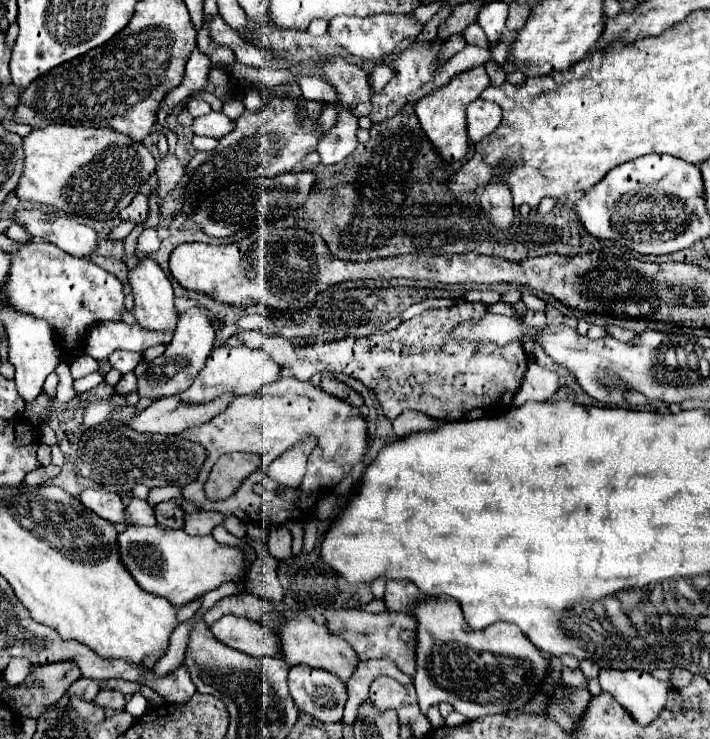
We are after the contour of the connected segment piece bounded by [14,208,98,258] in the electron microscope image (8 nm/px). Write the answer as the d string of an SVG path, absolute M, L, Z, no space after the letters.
M32 208L20 210L14 220L18 220L36 238L56 244L70 256L88 258L98 246L98 232L86 224L80 224L68 216L58 216L48 210Z

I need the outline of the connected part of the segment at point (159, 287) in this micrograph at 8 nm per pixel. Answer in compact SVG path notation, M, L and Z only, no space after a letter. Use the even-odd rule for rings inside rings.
M142 258L140 264L128 272L128 280L132 286L132 296L134 296L134 316L138 324L146 330L154 332L170 332L174 334L176 322L178 322L178 312L174 308L174 290L162 268L152 260L152 258Z

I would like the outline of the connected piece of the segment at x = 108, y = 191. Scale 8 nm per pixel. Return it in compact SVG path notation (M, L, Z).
M52 124L24 136L22 148L24 170L14 194L20 200L46 204L72 216L94 216L94 220L118 216L118 210L130 204L156 168L156 160L144 144L134 144L116 130Z

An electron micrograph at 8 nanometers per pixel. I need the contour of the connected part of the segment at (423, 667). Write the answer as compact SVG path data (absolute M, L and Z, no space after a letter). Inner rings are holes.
M422 596L414 616L418 618L418 672L414 686L424 714L440 702L450 702L456 712L472 720L488 714L510 714L528 704L548 676L550 660L514 624L496 622L474 632L464 622L460 604L444 596Z

